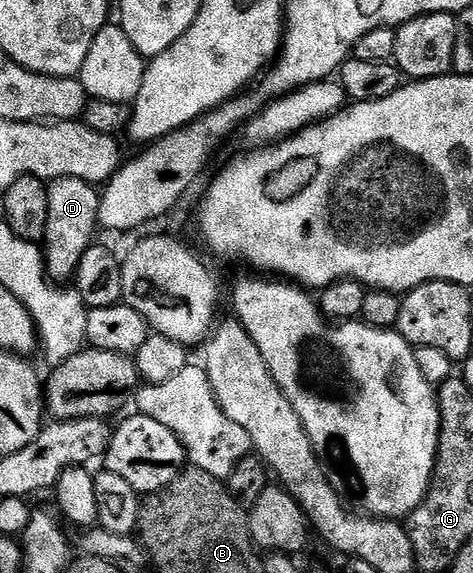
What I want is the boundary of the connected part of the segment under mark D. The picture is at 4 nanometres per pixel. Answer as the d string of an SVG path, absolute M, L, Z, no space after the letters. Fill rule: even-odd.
M53 179L48 183L50 217L46 221L46 233L42 240L44 265L47 278L64 285L75 276L82 261L82 253L93 246L92 239L98 232L100 222L101 192L81 179ZM68 279L68 280L67 280Z

